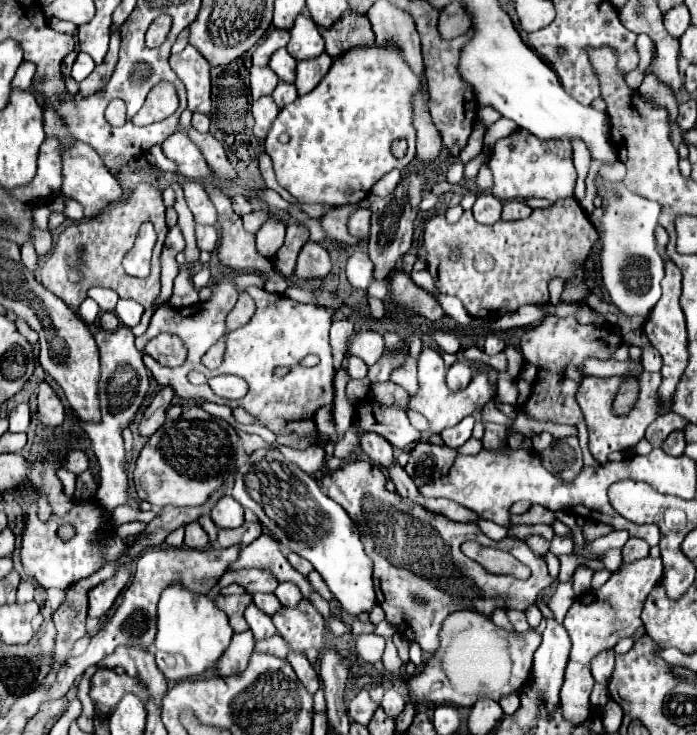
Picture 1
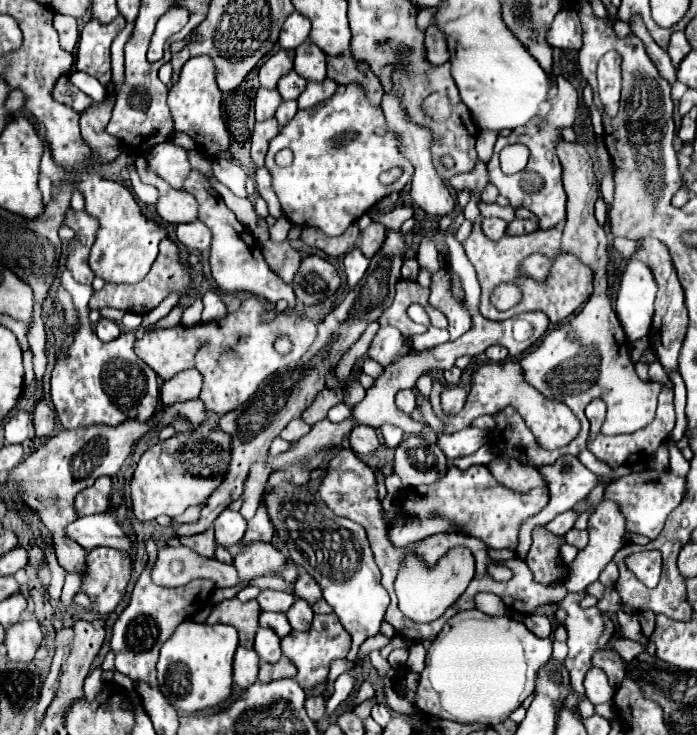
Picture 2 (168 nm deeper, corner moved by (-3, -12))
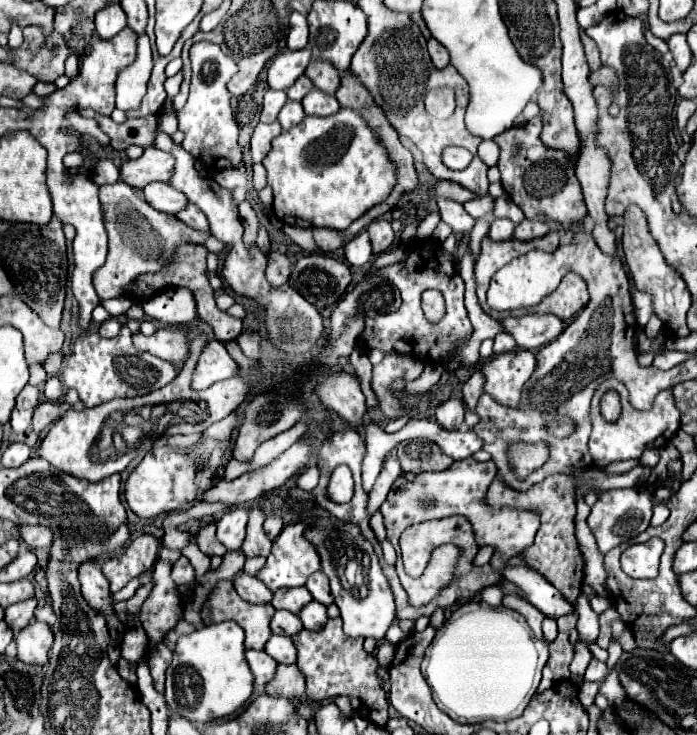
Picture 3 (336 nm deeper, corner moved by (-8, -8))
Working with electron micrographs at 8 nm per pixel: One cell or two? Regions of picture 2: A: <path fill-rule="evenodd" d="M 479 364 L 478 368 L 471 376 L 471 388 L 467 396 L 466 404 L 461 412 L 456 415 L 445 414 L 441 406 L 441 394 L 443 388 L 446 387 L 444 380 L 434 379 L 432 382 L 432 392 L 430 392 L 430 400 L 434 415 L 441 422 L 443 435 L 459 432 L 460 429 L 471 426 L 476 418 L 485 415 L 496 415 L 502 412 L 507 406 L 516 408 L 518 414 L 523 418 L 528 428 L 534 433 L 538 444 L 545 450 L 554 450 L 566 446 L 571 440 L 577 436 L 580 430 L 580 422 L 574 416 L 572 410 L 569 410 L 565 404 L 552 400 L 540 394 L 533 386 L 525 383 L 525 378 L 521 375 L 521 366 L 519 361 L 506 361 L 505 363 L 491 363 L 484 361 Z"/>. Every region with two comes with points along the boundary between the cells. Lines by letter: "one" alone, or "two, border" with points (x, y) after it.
A: one

